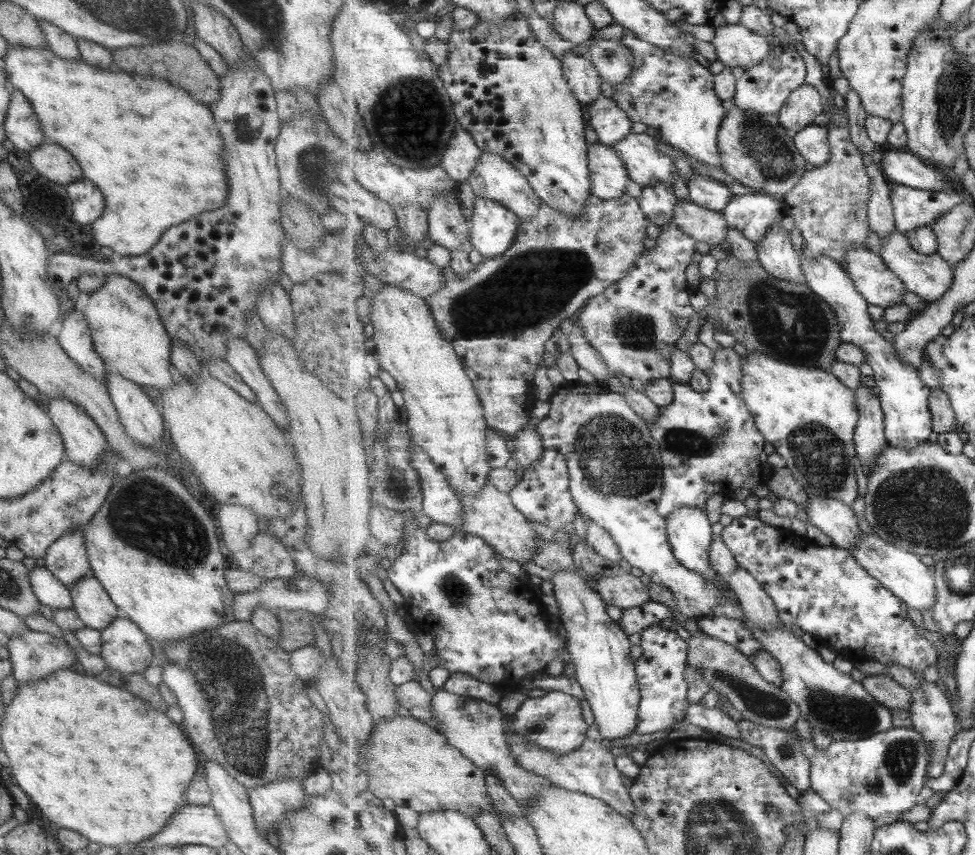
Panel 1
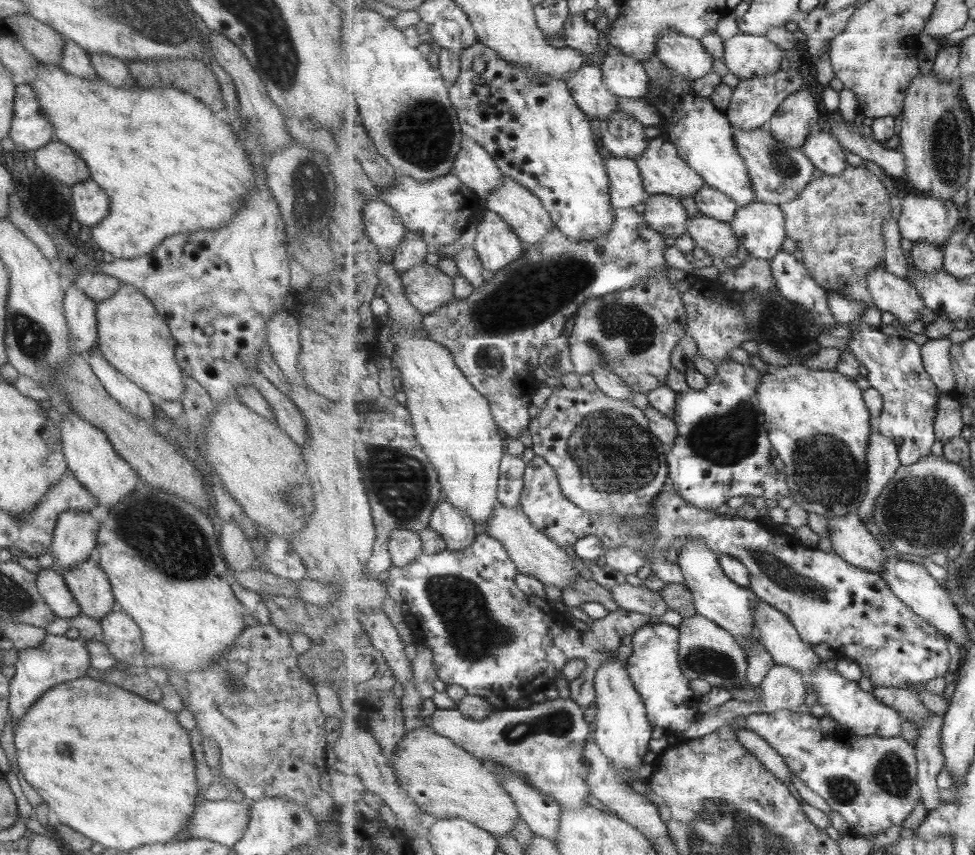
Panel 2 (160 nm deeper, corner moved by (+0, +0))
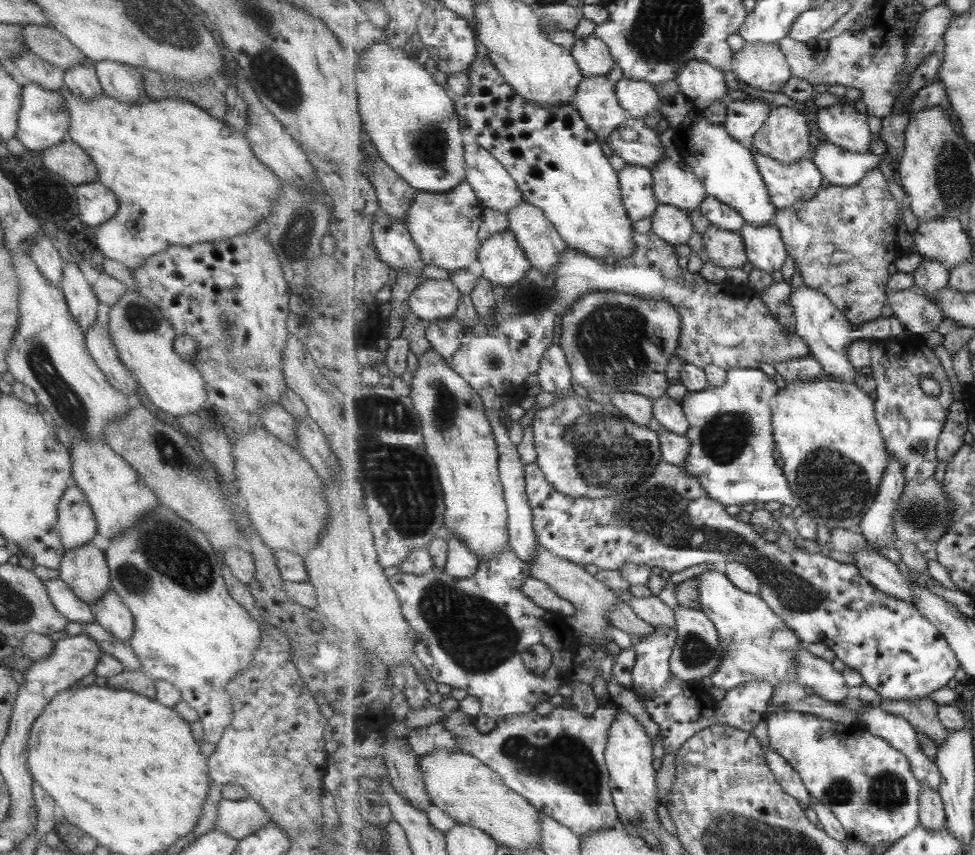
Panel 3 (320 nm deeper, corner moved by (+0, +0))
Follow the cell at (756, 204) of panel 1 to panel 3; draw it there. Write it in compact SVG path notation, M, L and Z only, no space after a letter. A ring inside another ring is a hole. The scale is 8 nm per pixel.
M750 222L740 230L748 251L748 259L759 270L773 274L781 270L789 258L781 231L772 223L753 226Z

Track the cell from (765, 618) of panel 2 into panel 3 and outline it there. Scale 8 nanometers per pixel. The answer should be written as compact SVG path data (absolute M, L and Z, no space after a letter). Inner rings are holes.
M804 645L800 646L796 653L798 654L797 682L801 686L813 688L815 695L834 703L843 702L854 695L854 688L847 685L843 672L837 672L831 662L815 656Z

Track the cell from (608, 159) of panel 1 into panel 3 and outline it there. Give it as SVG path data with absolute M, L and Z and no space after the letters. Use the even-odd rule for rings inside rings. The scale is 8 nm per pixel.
M627 164L619 175L629 219L633 222L653 220L660 205L655 194L653 171L641 165Z

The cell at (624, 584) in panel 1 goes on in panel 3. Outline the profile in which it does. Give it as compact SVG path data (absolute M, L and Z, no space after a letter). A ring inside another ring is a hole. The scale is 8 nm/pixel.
M654 594L649 598L639 598L633 595L629 606L639 615L639 618L654 627L666 626L671 630L676 630L676 609L667 606L657 595Z

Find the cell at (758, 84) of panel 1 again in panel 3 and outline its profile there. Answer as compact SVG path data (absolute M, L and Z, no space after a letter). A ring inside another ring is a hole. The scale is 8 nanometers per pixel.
M739 95L729 102L724 123L728 133L743 146L752 148L754 138L772 113L771 104L750 95Z

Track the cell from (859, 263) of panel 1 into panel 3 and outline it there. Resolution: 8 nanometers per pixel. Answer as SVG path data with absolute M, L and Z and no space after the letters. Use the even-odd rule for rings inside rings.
M911 289L888 292L887 304L893 307L906 329L915 335L935 332L945 322L946 316L939 305Z

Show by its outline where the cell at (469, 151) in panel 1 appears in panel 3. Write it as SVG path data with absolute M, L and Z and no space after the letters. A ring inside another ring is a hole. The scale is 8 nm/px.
M479 143L466 146L468 177L483 205L509 214L524 201L524 194L513 175L491 152Z

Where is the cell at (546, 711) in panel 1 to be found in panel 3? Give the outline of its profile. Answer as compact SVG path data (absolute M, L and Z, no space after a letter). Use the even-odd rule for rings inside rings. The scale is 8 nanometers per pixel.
M562 704L545 717L533 711L504 718L489 733L478 731L476 723L471 723L471 717L459 708L447 714L442 722L460 738L461 752L481 759L504 778L509 788L524 795L533 806L557 819L581 839L596 830L620 826L606 762L609 731L618 709L618 706L599 707L589 716Z

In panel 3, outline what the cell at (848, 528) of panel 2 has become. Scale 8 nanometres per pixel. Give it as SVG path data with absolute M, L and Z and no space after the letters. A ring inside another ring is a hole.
M874 548L859 549L851 557L855 560L861 574L868 578L873 586L885 591L885 594L892 594L895 598L915 604L916 596L912 582L900 571L897 563L879 555Z

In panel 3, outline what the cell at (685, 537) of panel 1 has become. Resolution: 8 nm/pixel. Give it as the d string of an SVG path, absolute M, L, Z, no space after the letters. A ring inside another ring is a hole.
M713 565L713 570L701 573L699 578L702 611L717 627L720 645L724 648L720 667L709 676L712 685L728 693L731 689L749 682L766 681L777 686L783 681L797 681L796 650L803 642L785 619L761 595L749 594L735 586L721 565Z

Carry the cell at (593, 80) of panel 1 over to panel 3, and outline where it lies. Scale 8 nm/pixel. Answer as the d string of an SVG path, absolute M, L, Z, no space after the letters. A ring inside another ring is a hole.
M584 78L572 102L600 141L607 142L610 148L612 134L624 124L632 124L632 116L621 106L617 89L609 78Z

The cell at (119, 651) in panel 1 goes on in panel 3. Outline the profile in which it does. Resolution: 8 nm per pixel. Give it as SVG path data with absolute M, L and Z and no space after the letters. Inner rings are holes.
M108 588L95 603L94 621L108 630L120 641L128 641L134 629L134 620L131 611L123 604L121 597Z

